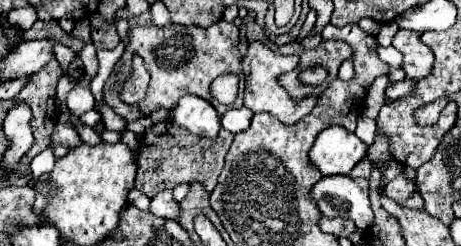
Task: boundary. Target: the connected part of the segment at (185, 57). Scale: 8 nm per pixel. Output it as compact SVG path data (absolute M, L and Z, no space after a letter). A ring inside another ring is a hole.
M219 19L217 23L213 23L207 29L201 27L187 27L187 25L177 25L171 23L167 27L133 27L131 31L131 41L129 47L123 53L123 61L127 61L129 55L139 53L145 61L145 67L151 75L149 81L149 89L147 89L147 97L145 101L141 101L141 105L127 105L121 99L111 99L109 95L109 87L103 89L105 95L105 103L113 107L115 113L123 115L127 121L137 121L143 117L149 117L149 113L157 111L157 109L165 109L165 111L173 111L177 107L177 101L185 95L197 95L205 101L211 101L209 95L209 85L211 81L227 71L239 73L239 77L243 77L243 69L241 69L241 39L239 39L239 29L233 23L227 23L223 19Z

